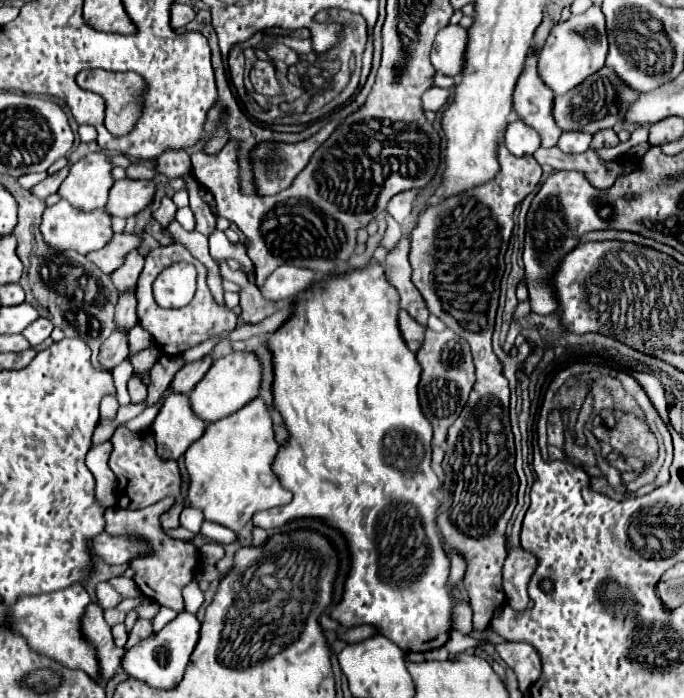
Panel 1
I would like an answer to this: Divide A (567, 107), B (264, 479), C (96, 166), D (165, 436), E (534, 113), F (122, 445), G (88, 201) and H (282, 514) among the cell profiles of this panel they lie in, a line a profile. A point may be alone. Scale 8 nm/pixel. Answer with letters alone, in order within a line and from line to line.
A
B
C G
D
E
F
H

